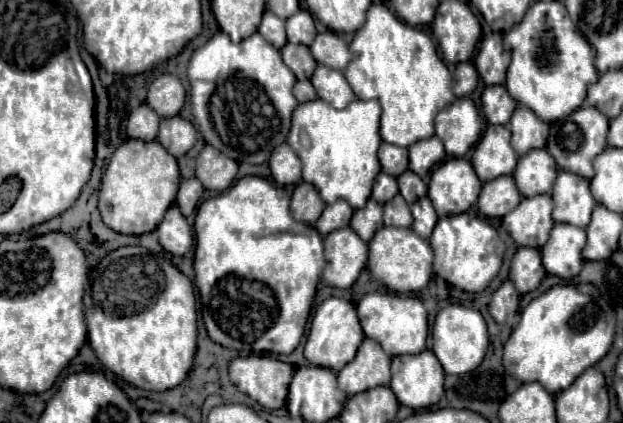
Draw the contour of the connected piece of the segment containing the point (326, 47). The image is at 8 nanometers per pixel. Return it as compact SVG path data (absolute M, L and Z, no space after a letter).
M334 31L318 33L314 43L310 45L310 51L318 63L332 67L332 69L338 69L338 71L346 69L346 63L350 63L348 45Z

